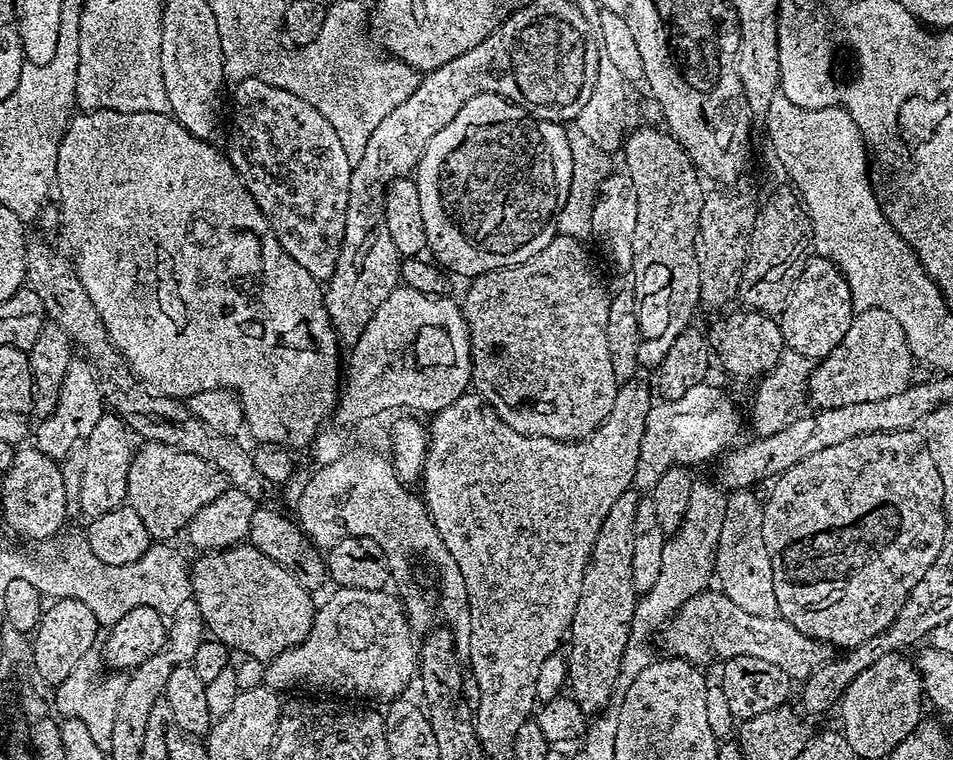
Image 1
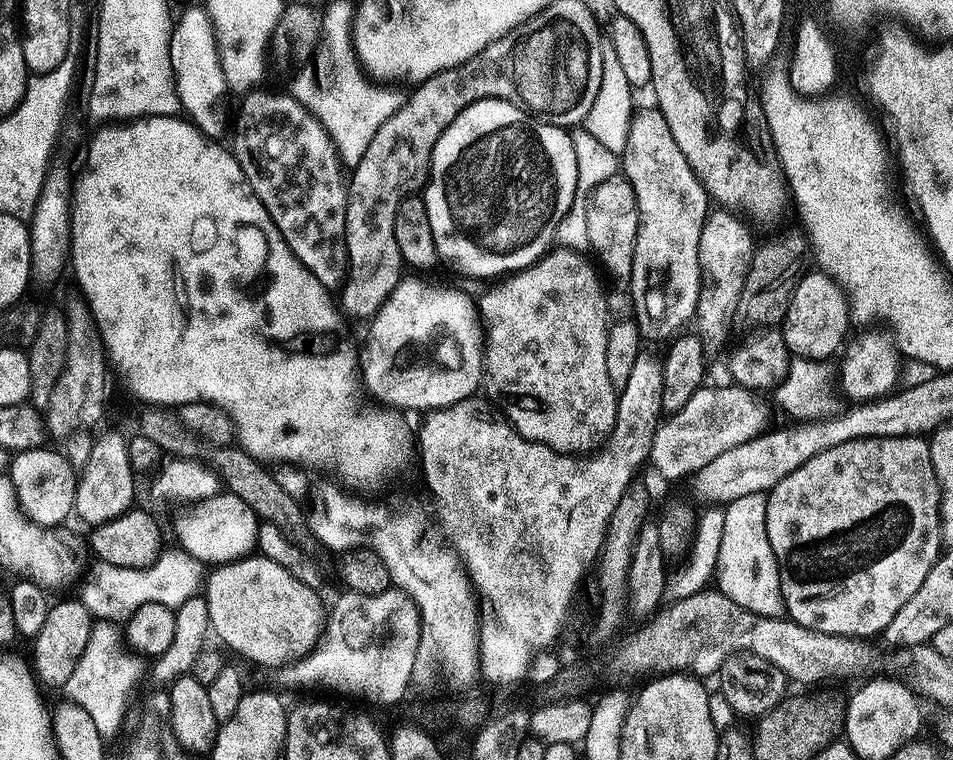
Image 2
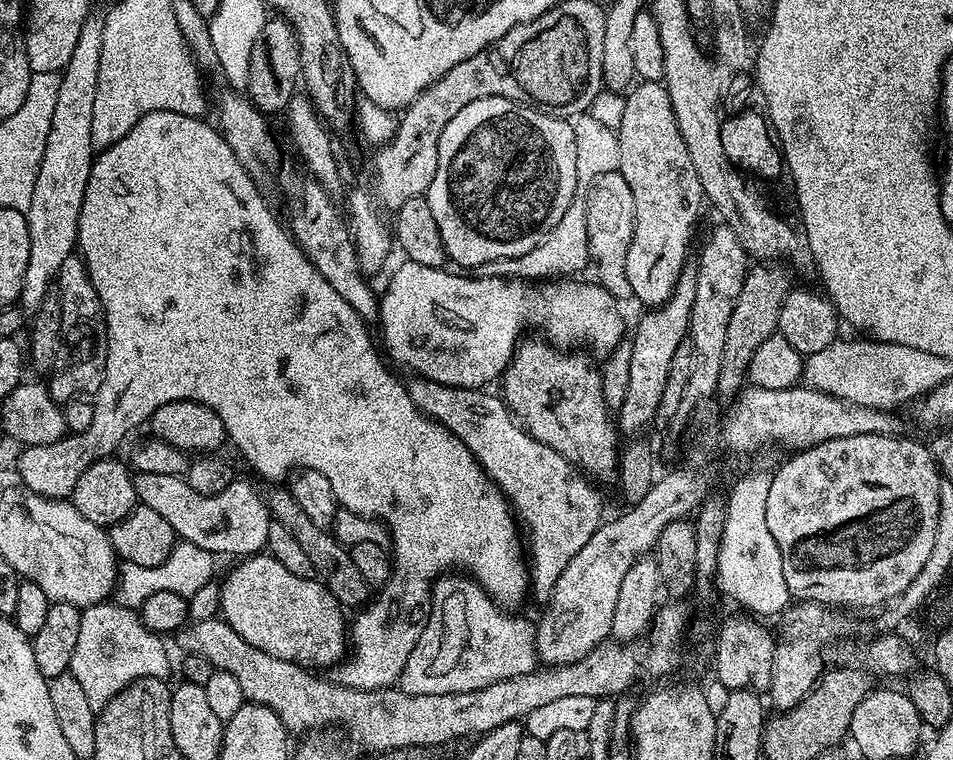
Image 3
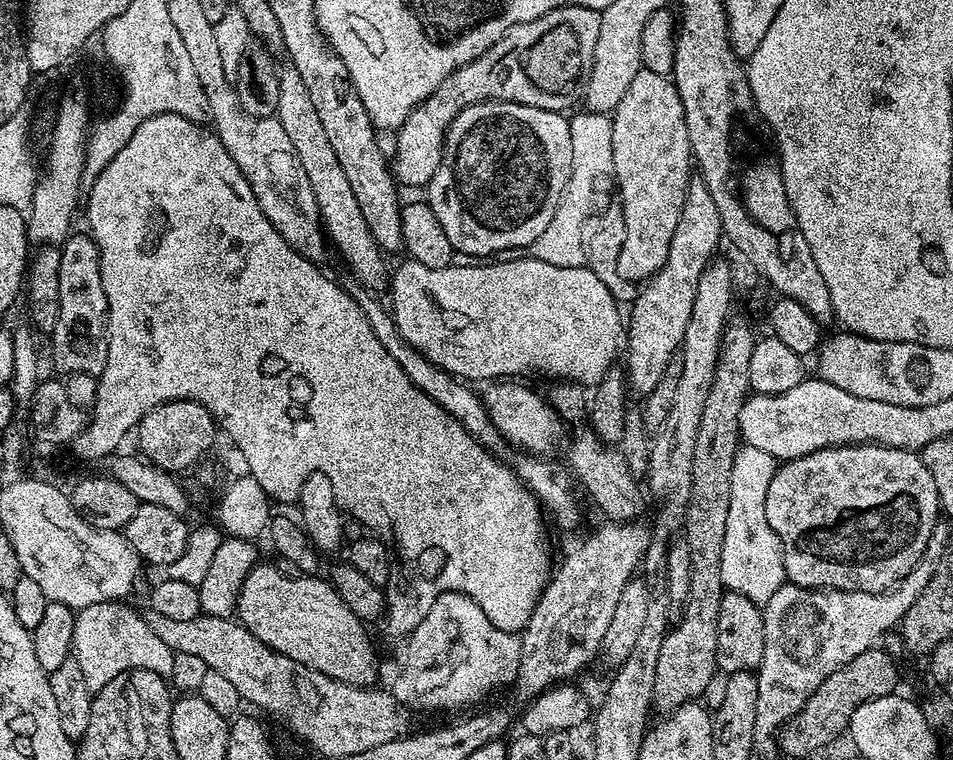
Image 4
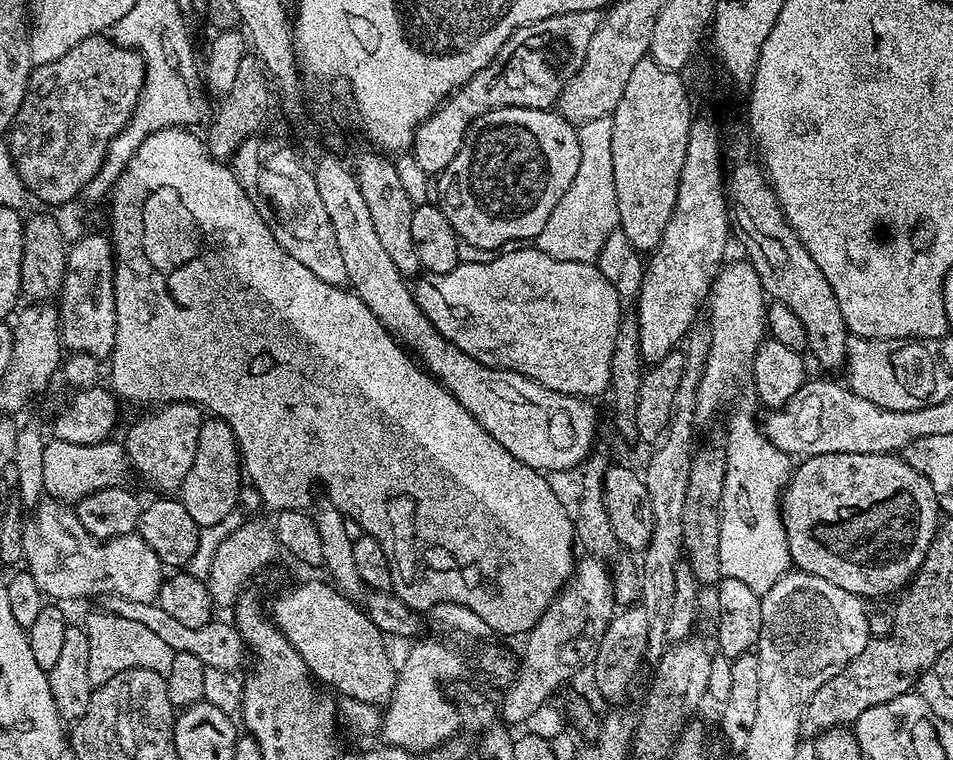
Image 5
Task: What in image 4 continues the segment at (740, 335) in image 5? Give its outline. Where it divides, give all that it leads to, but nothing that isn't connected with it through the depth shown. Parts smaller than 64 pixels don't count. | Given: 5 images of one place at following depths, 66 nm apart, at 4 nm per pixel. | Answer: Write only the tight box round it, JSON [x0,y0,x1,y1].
[722,447,786,605]

